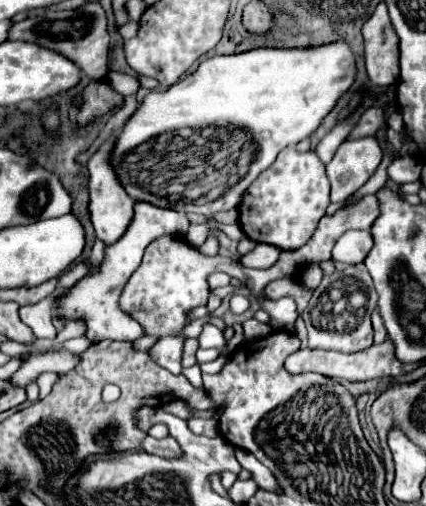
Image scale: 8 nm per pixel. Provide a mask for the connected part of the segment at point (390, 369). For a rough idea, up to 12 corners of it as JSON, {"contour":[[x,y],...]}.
{"contour":[[393,342],[355,354],[301,348],[285,368],[331,378],[403,376]]}

